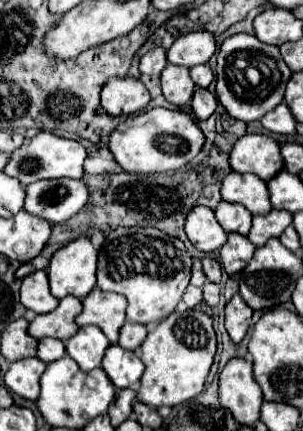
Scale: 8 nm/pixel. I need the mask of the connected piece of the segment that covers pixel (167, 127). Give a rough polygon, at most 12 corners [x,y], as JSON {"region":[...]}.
{"region":[[153,108],[109,138],[125,172],[163,174],[203,148],[197,122]]}

